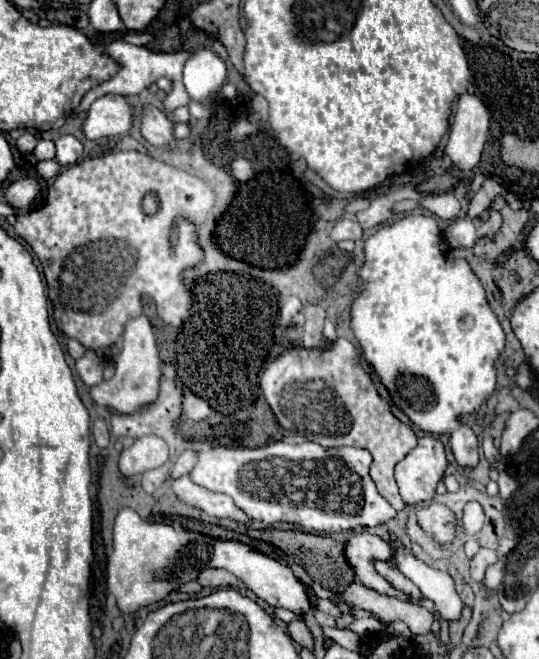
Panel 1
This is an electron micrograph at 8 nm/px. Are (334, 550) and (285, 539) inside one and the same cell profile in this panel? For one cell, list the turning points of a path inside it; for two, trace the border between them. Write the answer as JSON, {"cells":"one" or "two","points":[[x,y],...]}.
{"cells":"one","points":[[334,548],[317,543]]}

